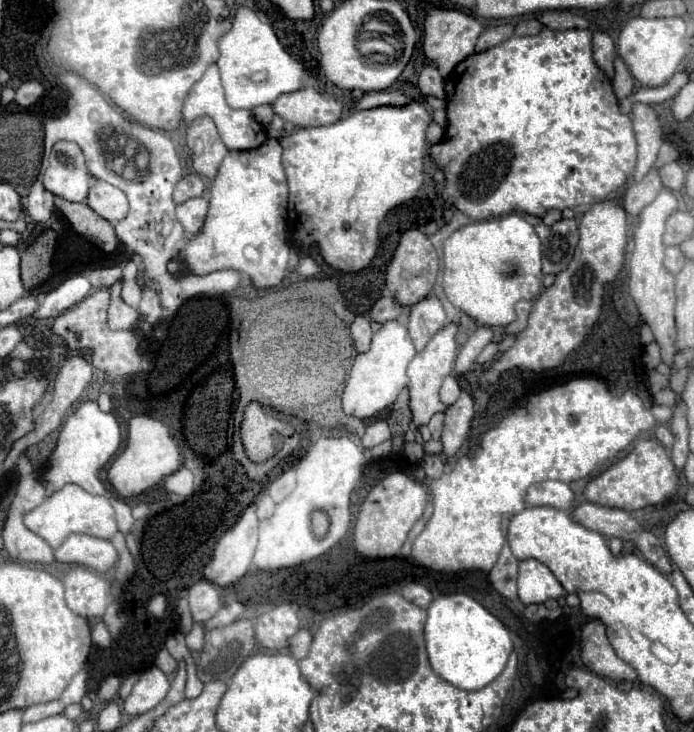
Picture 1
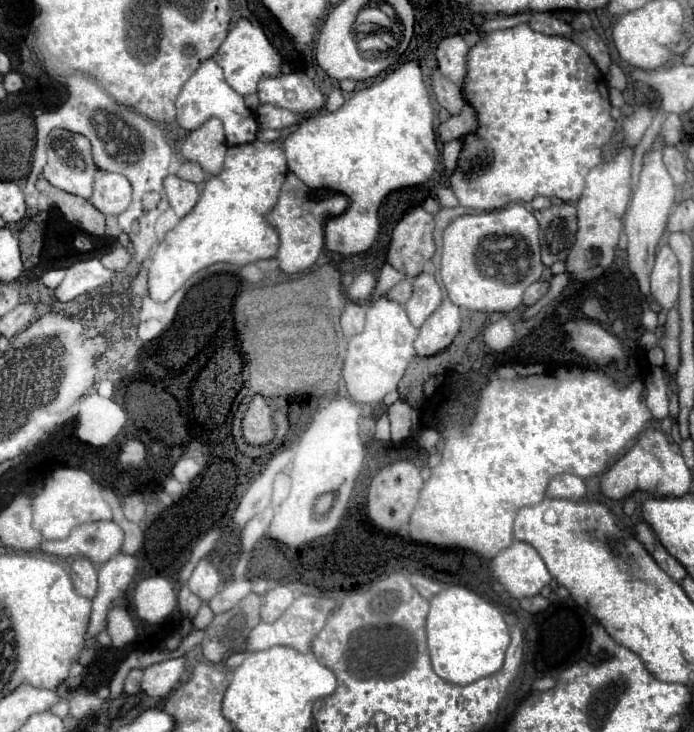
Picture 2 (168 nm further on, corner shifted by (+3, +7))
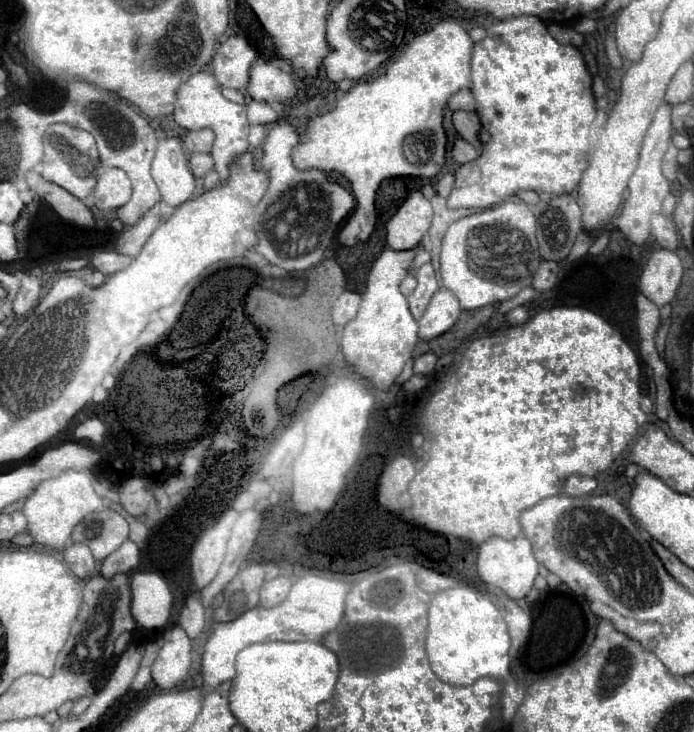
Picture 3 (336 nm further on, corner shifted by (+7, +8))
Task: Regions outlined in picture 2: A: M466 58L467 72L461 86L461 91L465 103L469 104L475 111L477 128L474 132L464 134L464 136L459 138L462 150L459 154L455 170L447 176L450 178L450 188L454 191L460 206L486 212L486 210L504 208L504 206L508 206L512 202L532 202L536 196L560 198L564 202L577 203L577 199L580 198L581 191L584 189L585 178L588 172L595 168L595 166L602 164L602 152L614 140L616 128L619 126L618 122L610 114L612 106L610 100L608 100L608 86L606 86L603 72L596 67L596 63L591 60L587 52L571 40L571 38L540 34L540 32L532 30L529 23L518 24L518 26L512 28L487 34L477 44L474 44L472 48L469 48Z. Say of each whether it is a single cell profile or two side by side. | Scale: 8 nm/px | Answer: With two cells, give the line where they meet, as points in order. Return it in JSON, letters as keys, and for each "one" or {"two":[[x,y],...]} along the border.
{"A":"one"}

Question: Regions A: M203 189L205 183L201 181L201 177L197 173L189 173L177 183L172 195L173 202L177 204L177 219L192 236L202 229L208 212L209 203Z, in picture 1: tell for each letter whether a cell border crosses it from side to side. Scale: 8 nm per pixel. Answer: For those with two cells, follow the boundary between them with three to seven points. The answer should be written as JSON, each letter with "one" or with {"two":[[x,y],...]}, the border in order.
{"A":{"two":[[205,195],[192,196],[177,204]]}}

